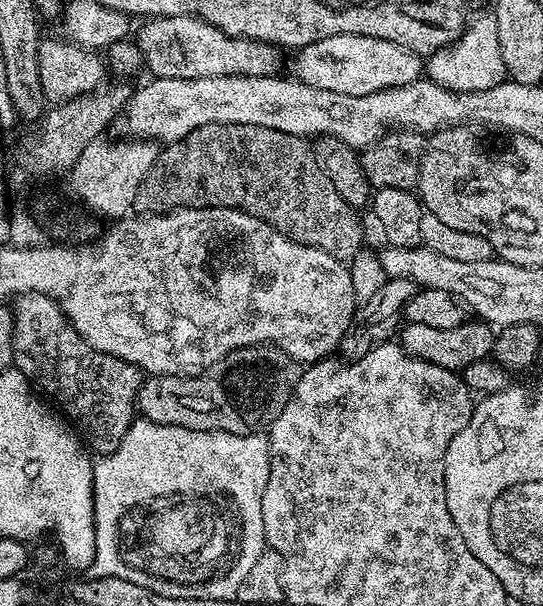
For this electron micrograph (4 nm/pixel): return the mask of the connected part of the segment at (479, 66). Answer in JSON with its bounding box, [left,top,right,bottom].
[425,16,507,93]

